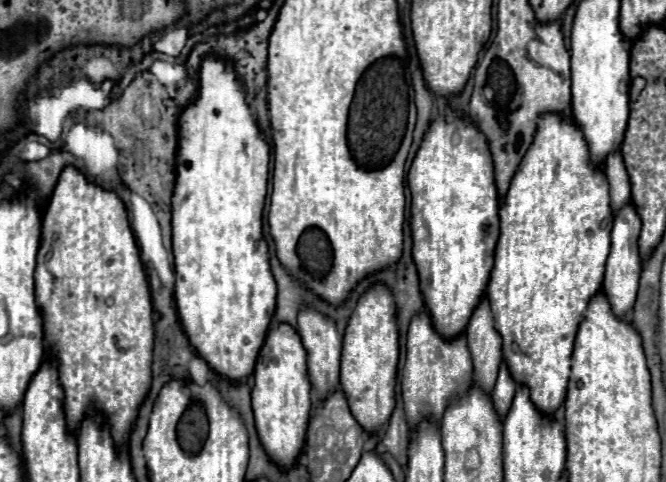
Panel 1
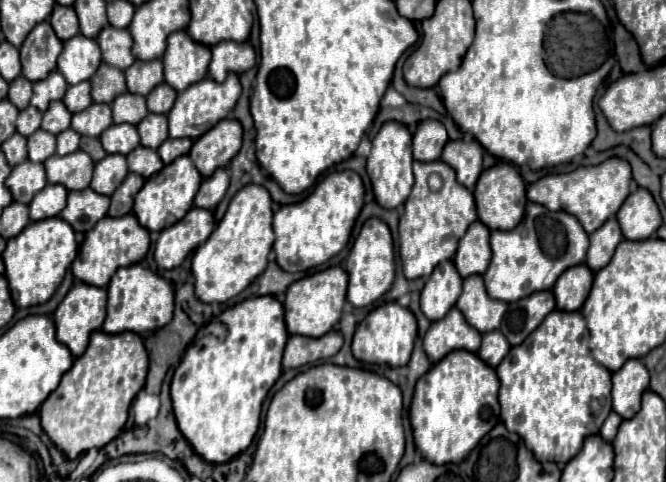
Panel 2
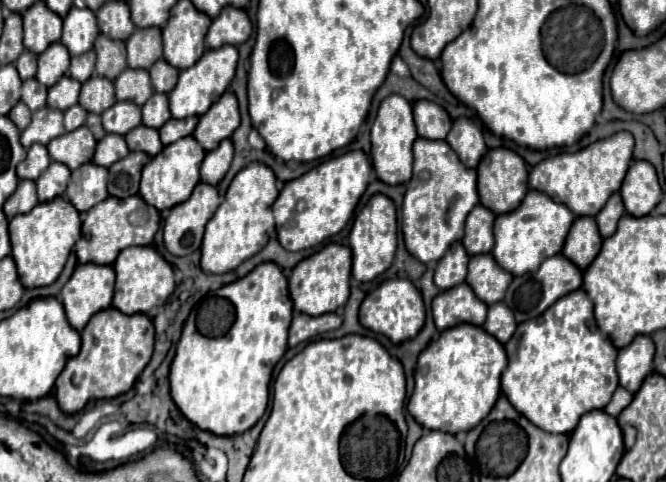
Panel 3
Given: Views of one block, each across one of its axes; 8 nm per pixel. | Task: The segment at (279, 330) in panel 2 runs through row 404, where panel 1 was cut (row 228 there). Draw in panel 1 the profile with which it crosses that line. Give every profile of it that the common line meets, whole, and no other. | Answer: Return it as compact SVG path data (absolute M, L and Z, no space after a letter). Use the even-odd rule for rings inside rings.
M204 58L202 68L200 68L200 90L194 100L194 104L186 106L182 116L180 116L180 150L176 156L176 186L174 186L174 196L172 196L172 248L174 248L174 271L175 288L174 298L180 322L184 326L184 332L188 334L188 340L192 346L196 346L196 352L200 358L206 360L206 364L218 374L228 378L232 384L236 384L242 378L248 378L254 372L254 364L260 352L260 346L264 344L264 332L268 332L268 316L272 320L274 306L276 306L276 282L270 272L270 262L268 262L268 244L262 238L262 210L264 210L264 200L266 200L266 184L268 184L268 158L270 158L270 148L264 142L264 136L258 130L258 124L252 118L250 106L246 104L246 94L240 86L240 80L232 68L232 64L224 58Z

